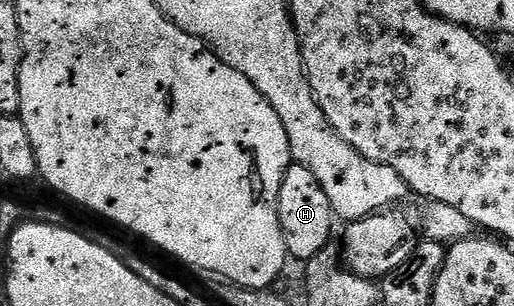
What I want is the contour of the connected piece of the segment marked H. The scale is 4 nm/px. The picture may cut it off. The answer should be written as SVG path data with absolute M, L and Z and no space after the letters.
M296 162L289 165L279 192L279 216L281 228L285 231L285 245L294 261L311 261L322 250L330 247L332 240L329 239L333 236L333 220L335 221L331 198L319 184L319 178L315 178L315 174L307 170L307 166Z

